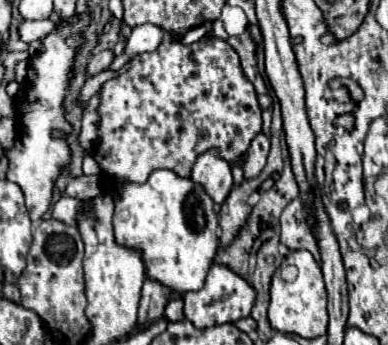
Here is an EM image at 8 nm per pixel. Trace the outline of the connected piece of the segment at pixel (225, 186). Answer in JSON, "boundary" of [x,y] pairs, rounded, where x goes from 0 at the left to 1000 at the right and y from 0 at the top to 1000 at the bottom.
{"boundary":[[[546,426],[546,438],[526,438],[495,484],[495,519],[515,530],[531,559],[552,577],[557,600],[577,588],[598,548],[598,490],[582,461],[567,461],[567,443]]]}

